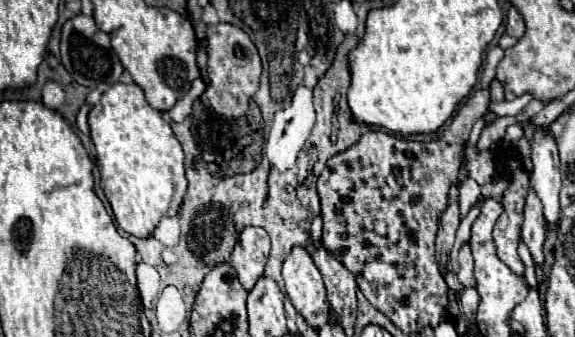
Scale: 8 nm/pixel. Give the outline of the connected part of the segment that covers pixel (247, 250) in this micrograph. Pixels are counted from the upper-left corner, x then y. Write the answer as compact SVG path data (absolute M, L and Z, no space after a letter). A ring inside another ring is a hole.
M245 227L231 253L231 265L237 269L241 285L249 291L263 275L269 257L269 235L261 227Z

